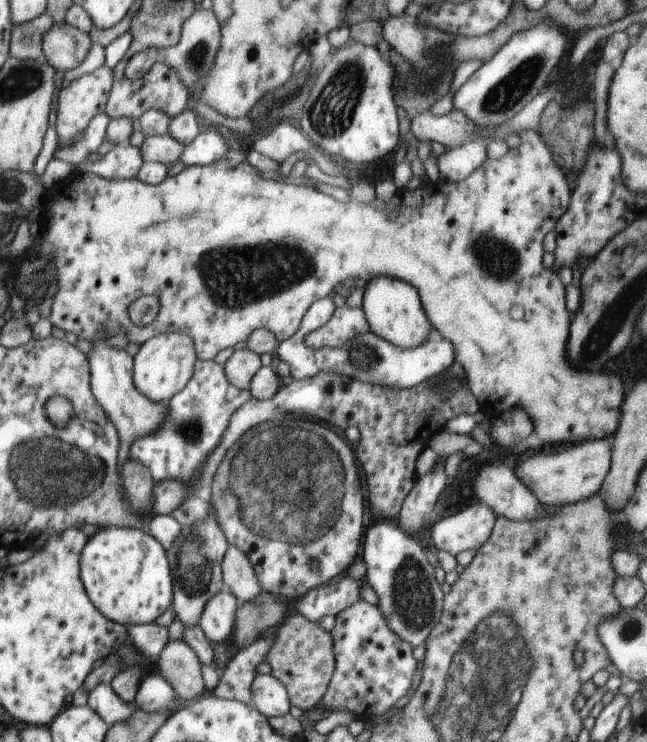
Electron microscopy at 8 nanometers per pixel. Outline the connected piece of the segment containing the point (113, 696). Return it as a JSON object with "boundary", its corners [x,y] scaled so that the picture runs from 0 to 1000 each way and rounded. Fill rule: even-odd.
{"boundary":[[[164,920],[151,922],[139,930],[134,949],[153,961],[168,978],[189,973],[207,962],[209,949],[198,949],[185,943],[176,929]]]}

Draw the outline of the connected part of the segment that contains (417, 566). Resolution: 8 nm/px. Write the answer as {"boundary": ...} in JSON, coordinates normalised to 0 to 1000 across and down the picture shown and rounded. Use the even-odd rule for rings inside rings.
{"boundary":[[[573,702],[563,725],[561,755],[567,761],[564,779],[584,803],[600,846],[638,875],[652,869],[683,833],[686,802],[654,733],[628,722],[612,704]]]}

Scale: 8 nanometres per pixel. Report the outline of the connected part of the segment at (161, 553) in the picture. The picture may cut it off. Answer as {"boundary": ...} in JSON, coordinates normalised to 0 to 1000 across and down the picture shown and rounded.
{"boundary":[[[153,712],[124,747],[124,782],[139,811],[167,836],[198,846],[238,838],[270,809],[269,768],[258,740],[224,713]]]}

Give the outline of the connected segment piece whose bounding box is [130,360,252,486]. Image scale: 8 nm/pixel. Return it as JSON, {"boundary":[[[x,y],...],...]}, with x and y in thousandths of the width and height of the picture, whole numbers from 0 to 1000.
{"boundary":[[[306,485],[295,515],[260,540],[260,555],[244,582],[207,593],[201,601],[201,615],[230,631],[240,650],[275,647],[278,652],[294,655],[303,650],[306,636],[328,606],[345,593],[359,561],[369,557],[388,536],[385,524],[365,523],[351,511],[346,492],[329,485]]]}

